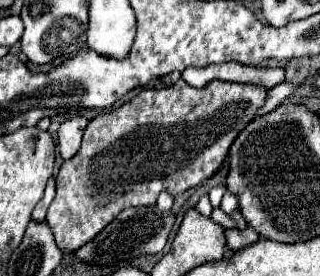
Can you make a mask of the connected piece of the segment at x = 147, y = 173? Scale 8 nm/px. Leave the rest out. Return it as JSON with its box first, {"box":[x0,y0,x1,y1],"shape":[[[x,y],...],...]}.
{"box":[45,78,265,252],"shape":[[[179,78],[175,84],[161,90],[141,90],[123,106],[93,118],[85,128],[79,152],[71,160],[65,160],[55,176],[57,192],[45,222],[51,228],[57,246],[63,252],[75,252],[95,238],[125,208],[153,206],[163,190],[177,196],[213,176],[237,134],[255,118],[255,110],[263,106],[265,94],[265,88],[223,80],[213,80],[199,90]]]}

